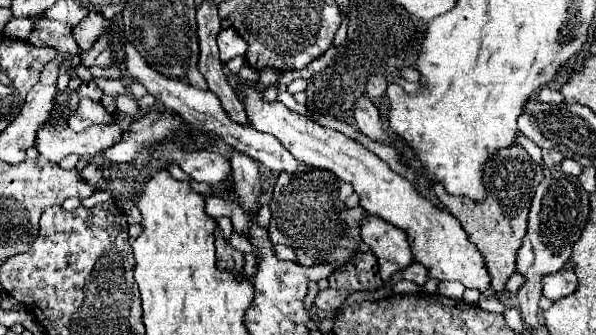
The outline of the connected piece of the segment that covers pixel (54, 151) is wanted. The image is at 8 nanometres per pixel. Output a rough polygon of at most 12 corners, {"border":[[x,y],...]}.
{"border":[[58,108],[36,132],[40,156],[90,158],[120,140],[118,124],[72,132],[70,108]]}

